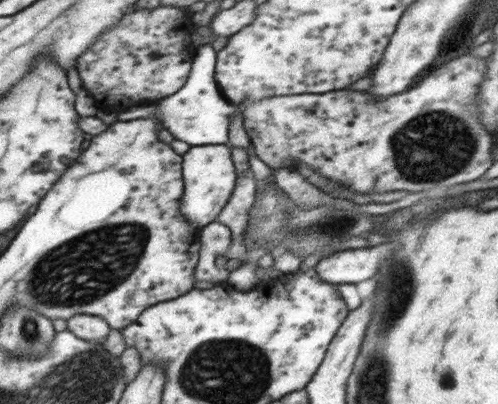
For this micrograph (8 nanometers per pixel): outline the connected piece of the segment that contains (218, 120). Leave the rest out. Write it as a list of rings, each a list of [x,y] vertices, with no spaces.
[[[203,44],[197,48],[193,58],[190,74],[186,84],[173,95],[167,96],[154,105],[131,106],[130,109],[118,115],[118,121],[142,120],[156,118],[166,128],[174,139],[180,140],[190,146],[204,144],[226,145],[229,143],[228,131],[232,117],[236,112],[241,113],[241,107],[228,104],[215,79],[215,62],[217,52],[211,44]]]

